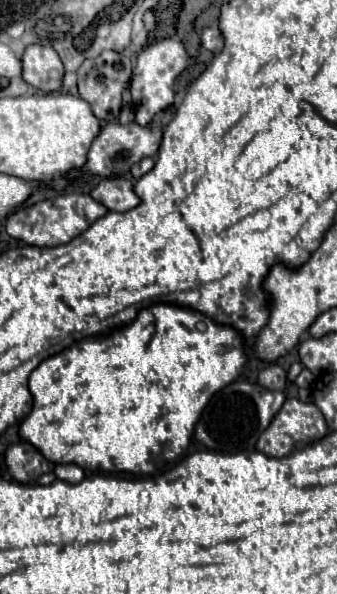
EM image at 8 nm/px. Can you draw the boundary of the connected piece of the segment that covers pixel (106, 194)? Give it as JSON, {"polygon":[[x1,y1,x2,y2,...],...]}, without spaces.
{"polygon":[[126,177,104,179,94,187,90,195,104,203,110,211,130,211,140,205,140,197,134,193,134,181]]}

